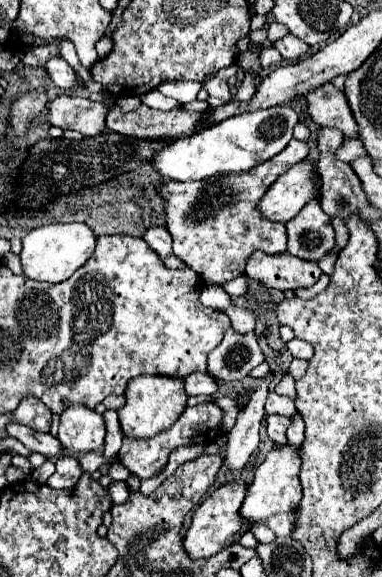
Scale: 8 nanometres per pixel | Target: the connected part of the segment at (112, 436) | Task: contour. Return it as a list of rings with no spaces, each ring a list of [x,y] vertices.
[[[107,409],[103,413],[105,417],[105,425],[107,425],[107,439],[105,439],[105,451],[103,455],[107,459],[111,457],[117,457],[117,451],[121,449],[121,441],[123,441],[123,431],[119,427],[119,419],[117,419],[117,411],[111,411]]]

